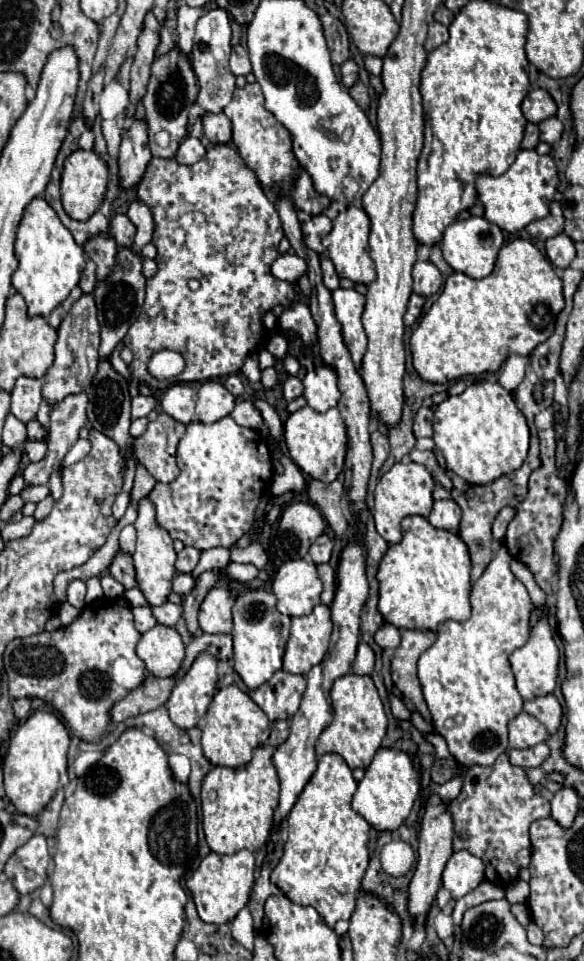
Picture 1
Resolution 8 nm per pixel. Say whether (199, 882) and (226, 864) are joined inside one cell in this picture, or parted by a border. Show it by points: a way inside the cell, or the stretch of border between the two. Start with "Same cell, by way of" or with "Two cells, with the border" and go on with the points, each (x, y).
Same cell, by way of (200, 884), (208, 882), (224, 879)

